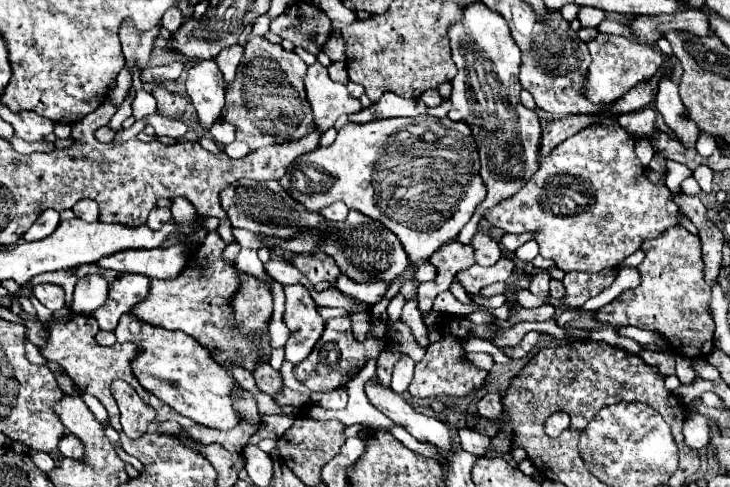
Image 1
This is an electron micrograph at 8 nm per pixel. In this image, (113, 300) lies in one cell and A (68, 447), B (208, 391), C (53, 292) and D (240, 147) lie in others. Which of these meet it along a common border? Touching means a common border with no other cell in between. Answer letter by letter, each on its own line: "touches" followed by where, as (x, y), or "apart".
A: apart
B: touches (119, 319)
C: apart
D: apart

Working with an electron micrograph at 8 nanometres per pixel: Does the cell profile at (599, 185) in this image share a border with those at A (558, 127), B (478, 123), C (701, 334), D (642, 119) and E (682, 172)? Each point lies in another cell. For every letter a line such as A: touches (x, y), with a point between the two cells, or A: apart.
A: touches (569, 136)
B: touches (515, 193)
C: touches (657, 235)
D: touches (624, 129)
E: touches (668, 189)

